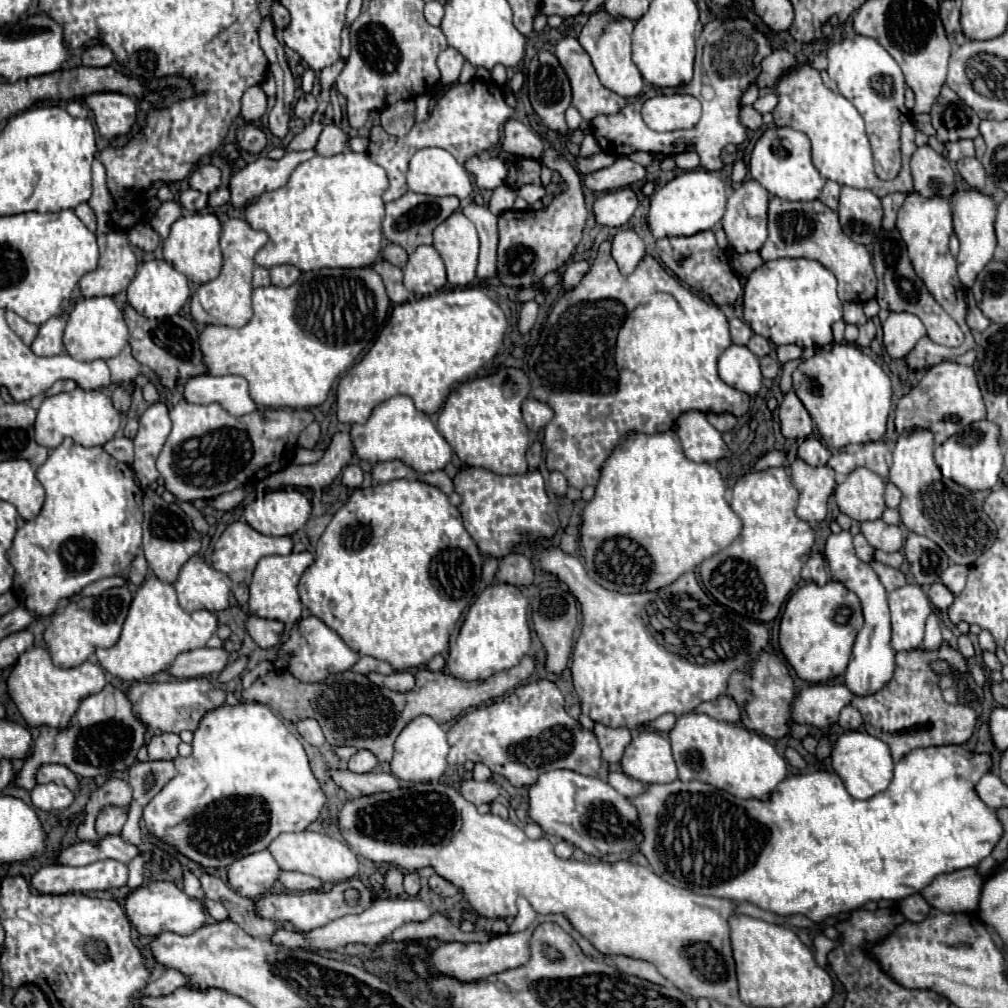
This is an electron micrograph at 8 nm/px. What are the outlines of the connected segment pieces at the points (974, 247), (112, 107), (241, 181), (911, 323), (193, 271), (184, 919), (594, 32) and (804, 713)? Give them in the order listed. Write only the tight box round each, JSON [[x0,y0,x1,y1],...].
[[951,189,997,287],[85,93,137,141],[229,151,309,209],[883,313,923,359],[163,211,223,285],[125,881,205,937],[579,11,643,97],[793,685,853,729]]

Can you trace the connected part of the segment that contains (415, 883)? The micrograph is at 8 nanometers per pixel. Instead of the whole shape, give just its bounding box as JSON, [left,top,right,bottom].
[405,871,433,897]

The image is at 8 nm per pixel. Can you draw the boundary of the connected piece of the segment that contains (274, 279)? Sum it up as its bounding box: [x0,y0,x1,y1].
[271,265,301,287]

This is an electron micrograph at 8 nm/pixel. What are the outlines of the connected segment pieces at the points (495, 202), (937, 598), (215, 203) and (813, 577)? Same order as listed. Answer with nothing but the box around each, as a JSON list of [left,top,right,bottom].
[[489,185,517,215],[927,581,955,611],[209,187,229,207],[801,553,829,585]]

